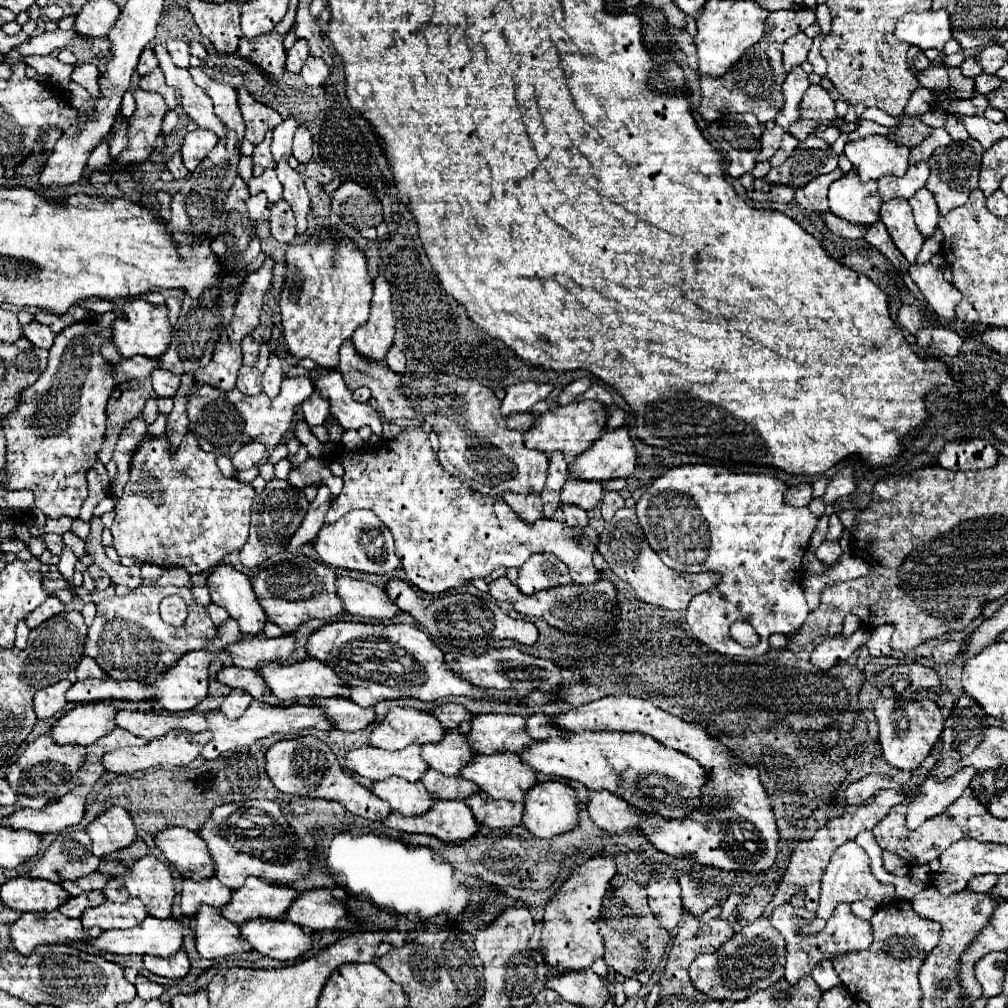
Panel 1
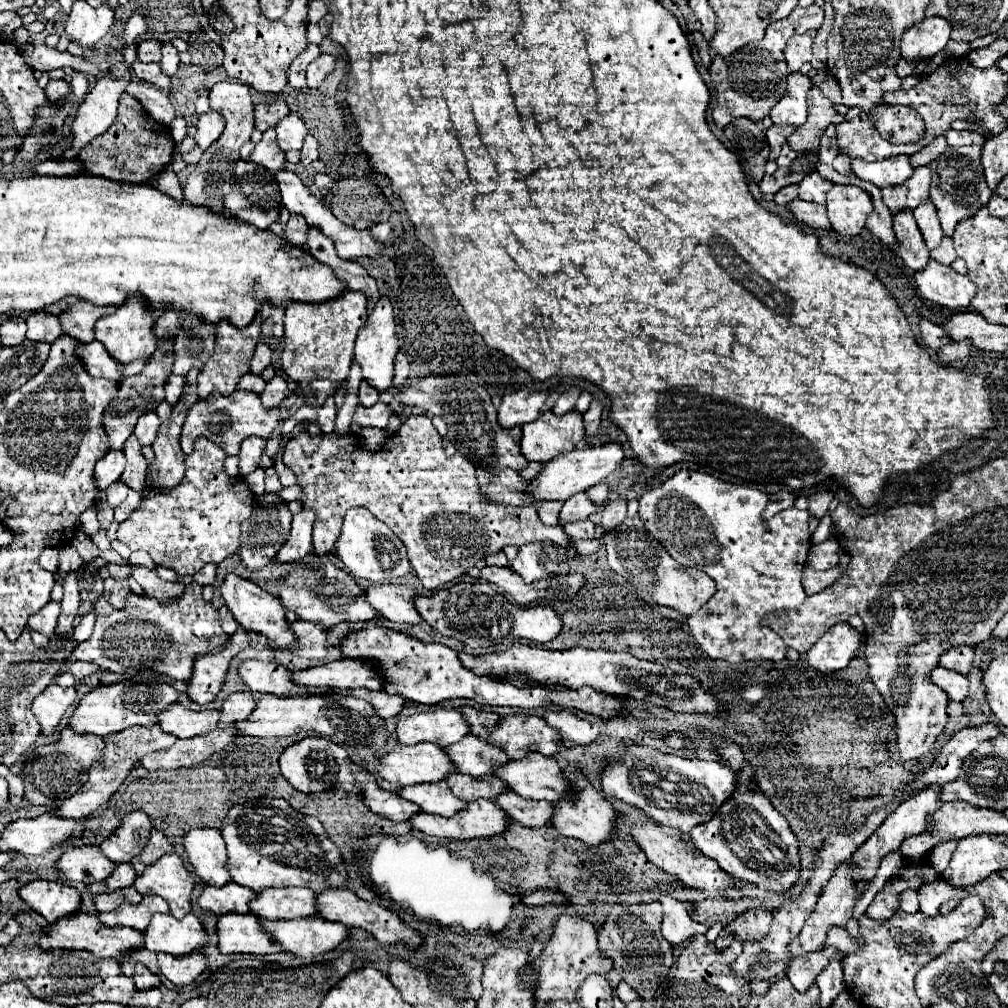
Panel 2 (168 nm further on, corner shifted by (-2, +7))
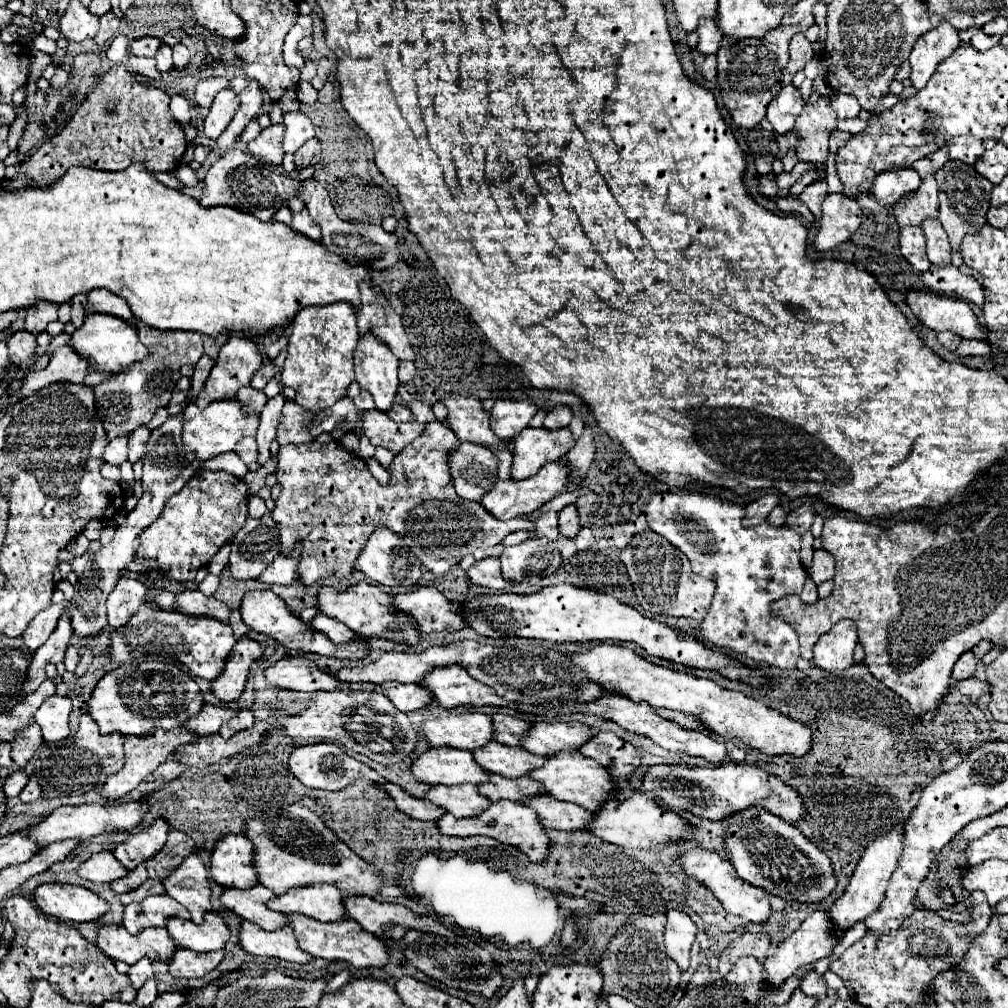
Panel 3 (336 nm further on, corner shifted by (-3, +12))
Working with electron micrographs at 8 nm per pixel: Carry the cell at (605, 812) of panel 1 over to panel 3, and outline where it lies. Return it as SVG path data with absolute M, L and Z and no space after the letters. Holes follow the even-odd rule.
M694 847L694 849L678 855L676 861L680 861L680 867L688 877L696 879L698 883L702 883L704 887L708 887L714 893L714 897L724 905L726 913L740 915L742 919L756 921L756 923L768 919L768 915L772 911L768 893L764 889L756 889L756 887L748 885L746 881L740 881L740 877L736 877L736 871L732 869L732 865L728 865L728 861L724 861L716 851Z

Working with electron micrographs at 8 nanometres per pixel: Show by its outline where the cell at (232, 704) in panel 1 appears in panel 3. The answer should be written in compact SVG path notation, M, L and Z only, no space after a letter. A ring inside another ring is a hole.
M236 709L236 715L220 727L220 735L228 739L244 727L252 727L252 723L254 723L254 715L250 709Z

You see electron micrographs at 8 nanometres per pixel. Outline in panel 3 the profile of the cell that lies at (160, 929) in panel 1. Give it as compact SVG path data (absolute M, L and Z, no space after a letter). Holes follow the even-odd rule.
M212 911L204 913L204 921L200 925L196 925L188 919L170 917L166 921L166 929L168 929L170 937L174 939L176 947L192 949L198 953L222 949L226 945L228 933L230 933L224 919Z

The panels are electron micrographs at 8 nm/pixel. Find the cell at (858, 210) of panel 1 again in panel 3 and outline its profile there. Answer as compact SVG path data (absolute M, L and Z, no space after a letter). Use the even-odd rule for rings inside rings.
M830 193L822 203L820 229L814 239L814 247L818 251L830 251L842 241L850 239L850 235L862 223L862 209L856 197L848 197L844 193Z

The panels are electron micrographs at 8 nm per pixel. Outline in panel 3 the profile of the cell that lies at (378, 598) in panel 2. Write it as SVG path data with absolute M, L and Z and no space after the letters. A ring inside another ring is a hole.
M418 587L416 591L396 593L394 607L416 619L420 631L458 631L466 627L462 615L458 615L458 603L448 601L436 587Z

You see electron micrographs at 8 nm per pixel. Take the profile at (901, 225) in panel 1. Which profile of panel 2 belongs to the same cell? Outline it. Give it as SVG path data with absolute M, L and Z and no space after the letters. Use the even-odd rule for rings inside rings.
M903 210L893 218L893 230L897 236L897 246L895 252L903 260L907 268L913 272L923 270L929 260L929 250L923 242L923 236L919 234L919 226L913 218L911 210Z

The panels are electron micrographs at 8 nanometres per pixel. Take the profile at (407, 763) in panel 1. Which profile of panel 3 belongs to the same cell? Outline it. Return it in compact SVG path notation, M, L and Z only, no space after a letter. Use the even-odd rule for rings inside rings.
M430 747L412 763L410 771L426 785L478 785L488 779L488 773L476 765L470 751L452 747Z

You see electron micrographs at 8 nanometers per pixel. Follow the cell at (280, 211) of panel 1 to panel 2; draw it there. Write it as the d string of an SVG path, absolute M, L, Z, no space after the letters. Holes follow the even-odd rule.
M291 214L289 222L287 222L287 228L285 228L285 238L293 244L293 246L305 246L307 242L307 222L303 216L297 216L297 214Z

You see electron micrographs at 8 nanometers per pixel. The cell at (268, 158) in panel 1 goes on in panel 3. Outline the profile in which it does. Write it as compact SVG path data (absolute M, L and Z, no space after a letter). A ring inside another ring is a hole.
M270 125L268 129L260 131L260 135L248 145L248 149L254 157L260 157L260 161L280 165L284 157L282 135L284 135L284 125Z

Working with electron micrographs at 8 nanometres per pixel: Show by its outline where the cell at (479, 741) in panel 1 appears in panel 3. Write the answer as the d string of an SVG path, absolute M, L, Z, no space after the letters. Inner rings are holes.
M532 723L522 735L522 749L548 757L558 751L578 749L594 733L582 723Z

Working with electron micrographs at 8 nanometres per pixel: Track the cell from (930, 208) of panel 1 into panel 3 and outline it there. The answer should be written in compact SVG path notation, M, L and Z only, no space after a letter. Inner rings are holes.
M934 217L924 219L922 231L926 235L926 251L928 251L930 263L950 265L950 243L948 243L948 237L946 237L942 225L938 223L938 219L934 219Z

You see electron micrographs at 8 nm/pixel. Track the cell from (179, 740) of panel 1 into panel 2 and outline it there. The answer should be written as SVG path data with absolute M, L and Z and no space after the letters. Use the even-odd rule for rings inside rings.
M231 724L223 730L217 728L217 730L213 730L211 734L205 734L205 736L177 740L177 744L173 744L169 750L155 752L155 754L147 756L143 760L143 766L147 770L191 768L191 766L197 766L197 764L205 762L209 756L221 752L223 748L227 748L235 736L237 736L235 726Z

